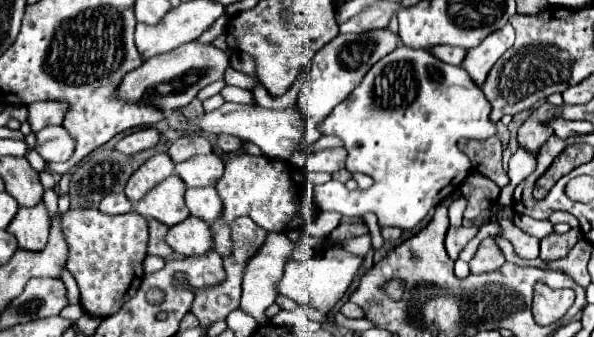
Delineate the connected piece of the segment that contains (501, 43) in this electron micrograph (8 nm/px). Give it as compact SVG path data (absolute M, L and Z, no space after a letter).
M504 24L504 28L492 32L480 46L468 50L462 68L472 76L472 80L476 80L478 86L482 86L490 68L512 44L514 44L514 28L512 24Z

